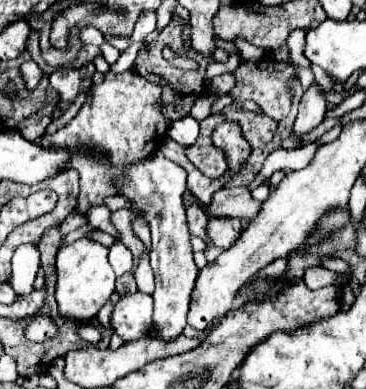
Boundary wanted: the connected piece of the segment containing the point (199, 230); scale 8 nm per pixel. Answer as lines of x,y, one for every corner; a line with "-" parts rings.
192,206
186,210
188,214
188,228
190,228
190,234
192,236
198,236
206,242
206,246
210,248
212,246
212,240
208,240
208,234
206,234
206,226
208,226
208,218
202,214
202,210
198,206

